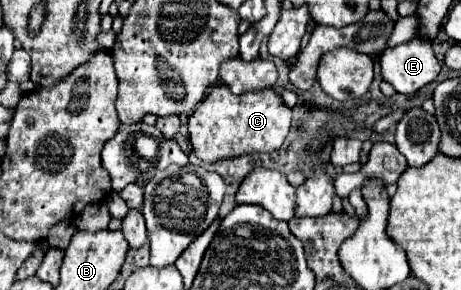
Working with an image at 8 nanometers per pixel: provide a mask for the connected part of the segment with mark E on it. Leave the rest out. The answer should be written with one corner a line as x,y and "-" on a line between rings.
412,38
406,44
386,48
380,54
382,78
400,94
416,94
426,84
434,82
440,72
440,62
434,56
432,44

